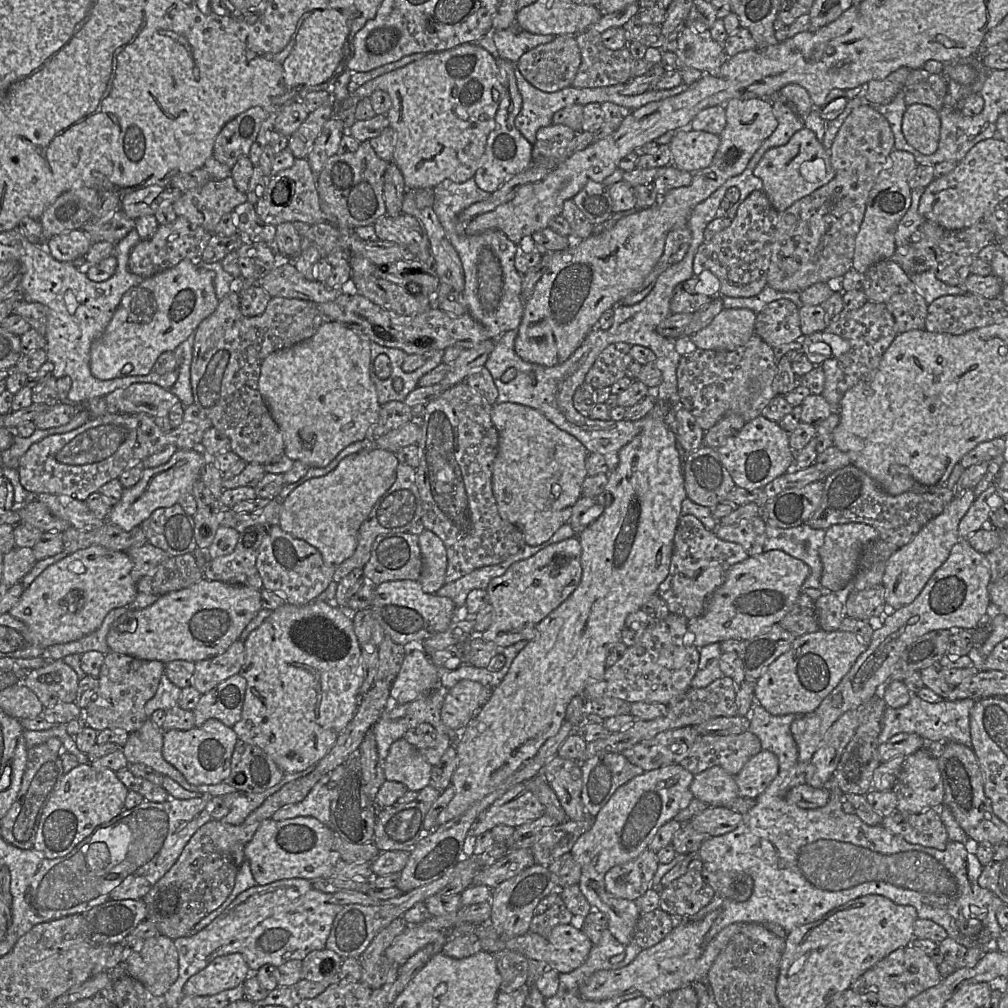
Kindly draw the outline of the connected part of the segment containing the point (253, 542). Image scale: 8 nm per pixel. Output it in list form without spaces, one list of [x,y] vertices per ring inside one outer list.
[[[260,524],[240,533],[234,551],[226,556],[210,559],[203,571],[203,578],[226,584],[263,589],[263,581],[256,567],[259,547],[268,535],[270,526]]]

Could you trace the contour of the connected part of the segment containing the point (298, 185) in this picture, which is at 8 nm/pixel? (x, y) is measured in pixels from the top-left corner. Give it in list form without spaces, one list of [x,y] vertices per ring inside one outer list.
[[[295,159],[293,166],[268,180],[268,185],[256,203],[256,213],[265,223],[278,226],[284,222],[301,221],[315,225],[324,221],[317,191],[317,179],[306,159]]]

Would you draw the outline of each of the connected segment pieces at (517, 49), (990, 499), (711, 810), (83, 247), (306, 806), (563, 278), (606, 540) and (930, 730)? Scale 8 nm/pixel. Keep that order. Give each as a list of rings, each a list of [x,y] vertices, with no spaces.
[[[511,30],[493,31],[491,37],[498,51],[498,58],[514,64],[527,51],[548,42],[551,42],[557,35],[533,34],[527,31],[513,33]]]
[[[993,483],[977,496],[959,523],[959,539],[967,539],[971,534],[983,528],[989,522],[993,509],[1000,506],[1003,501],[997,494]]]
[[[708,807],[689,822],[699,833],[706,836],[720,836],[735,830],[743,815],[727,807]]]
[[[82,228],[54,235],[46,241],[46,248],[58,261],[74,261],[85,257],[94,242]]]
[[[330,774],[322,776],[302,801],[283,806],[271,818],[274,821],[282,821],[297,817],[313,817],[329,825],[333,800],[333,791],[327,786],[329,780]]]
[[[753,98],[747,100],[740,99],[731,99],[725,105],[725,114],[726,114],[726,126],[722,133],[719,135],[720,144],[719,148],[711,162],[711,164],[700,171],[692,174],[692,182],[687,187],[676,188],[668,193],[666,193],[663,197],[659,198],[658,202],[650,208],[647,209],[637,209],[626,217],[618,220],[615,225],[600,234],[592,234],[589,237],[583,240],[574,240],[568,248],[561,251],[555,251],[548,255],[548,263],[543,268],[543,273],[540,279],[537,281],[534,290],[531,296],[526,300],[524,304],[524,311],[521,323],[517,329],[517,337],[514,342],[514,350],[515,353],[525,362],[535,363],[544,367],[552,367],[565,362],[574,351],[582,344],[586,336],[589,332],[597,326],[597,322],[602,314],[608,310],[613,309],[619,302],[638,289],[652,271],[654,266],[659,261],[660,257],[664,251],[664,245],[667,234],[674,229],[680,228],[684,225],[687,225],[689,216],[696,205],[707,199],[713,192],[715,192],[721,185],[723,185],[729,178],[737,176],[741,174],[745,168],[747,167],[748,162],[754,155],[754,153],[759,149],[762,143],[776,130],[778,126],[778,122],[776,117],[773,114],[773,103],[769,99],[761,99],[761,98]]]
[[[657,400],[653,409],[644,417],[645,425],[641,432],[620,449],[618,453],[618,466],[615,470],[609,471],[608,483],[605,490],[597,498],[599,508],[597,511],[594,511],[594,513],[597,514],[591,516],[593,517],[593,521],[585,527],[581,534],[576,536],[579,538],[582,546],[582,579],[580,584],[566,601],[537,625],[537,634],[535,638],[529,641],[525,648],[513,660],[508,673],[501,683],[493,689],[488,701],[479,711],[476,712],[476,715],[471,719],[465,729],[460,732],[460,736],[454,745],[457,751],[457,767],[451,779],[451,785],[455,788],[455,795],[449,802],[448,806],[438,815],[435,829],[463,814],[474,803],[492,792],[497,786],[512,775],[523,762],[534,757],[541,746],[549,738],[558,733],[565,721],[566,709],[572,698],[575,695],[583,694],[585,688],[589,684],[600,681],[604,678],[607,669],[606,659],[615,645],[622,641],[622,631],[627,617],[631,613],[640,610],[642,605],[646,603],[652,595],[658,593],[660,584],[668,577],[674,550],[674,537],[679,520],[682,516],[682,502],[687,498],[682,459],[677,449],[677,436],[668,424],[668,414],[670,414],[670,412],[671,407],[669,404]]]
[[[911,693],[910,701],[907,705],[901,708],[890,708],[887,706],[878,737],[879,744],[883,744],[899,733],[914,733],[928,744],[956,742],[971,746],[970,711],[975,703],[976,700],[972,698],[956,701],[941,699],[939,702],[930,703],[920,699],[916,693]]]

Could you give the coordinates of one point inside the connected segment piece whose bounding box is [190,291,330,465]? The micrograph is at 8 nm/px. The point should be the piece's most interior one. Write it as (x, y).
(228, 350)

